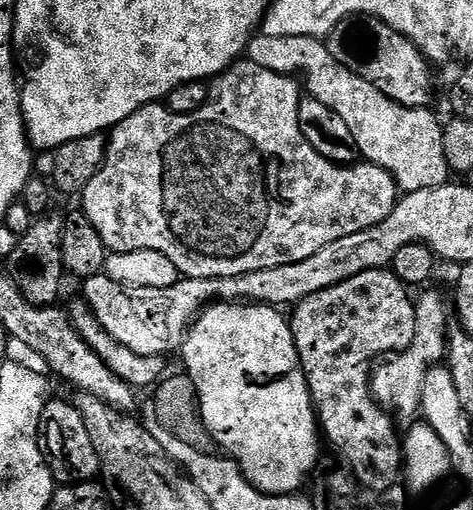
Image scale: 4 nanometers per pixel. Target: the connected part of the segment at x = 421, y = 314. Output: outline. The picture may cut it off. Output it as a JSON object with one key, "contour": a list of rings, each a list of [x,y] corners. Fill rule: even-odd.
{"contour":[[[427,291],[423,296],[416,298],[414,300],[415,304],[415,336],[413,337],[413,341],[405,348],[404,351],[400,351],[398,353],[392,354],[390,357],[384,358],[382,361],[376,362],[374,364],[373,370],[371,372],[371,395],[375,400],[379,402],[380,407],[386,409],[392,416],[398,417],[400,420],[407,419],[406,421],[411,421],[416,418],[420,414],[422,403],[421,403],[421,395],[423,390],[425,389],[425,381],[427,380],[427,374],[429,373],[429,369],[431,367],[440,366],[446,360],[447,357],[447,332],[449,330],[449,322],[447,323],[447,307],[449,311],[449,303],[443,300],[443,295],[439,291]]]}

